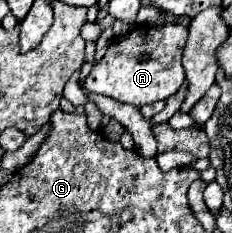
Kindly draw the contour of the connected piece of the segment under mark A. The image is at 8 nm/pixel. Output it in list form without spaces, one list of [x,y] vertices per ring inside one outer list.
[[[171,22],[163,26],[135,26],[129,34],[119,36],[109,44],[105,56],[93,66],[93,70],[85,78],[85,92],[103,94],[137,108],[157,100],[167,100],[181,88],[185,80],[183,66],[179,64],[183,40],[187,40],[187,28],[183,24]]]

